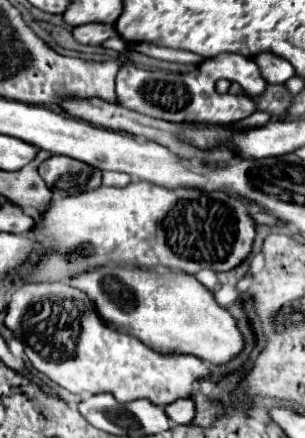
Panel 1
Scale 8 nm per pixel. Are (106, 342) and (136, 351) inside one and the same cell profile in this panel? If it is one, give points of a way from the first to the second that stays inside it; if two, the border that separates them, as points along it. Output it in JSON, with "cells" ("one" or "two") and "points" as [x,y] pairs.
{"cells":"one","points":[[122,355]]}

